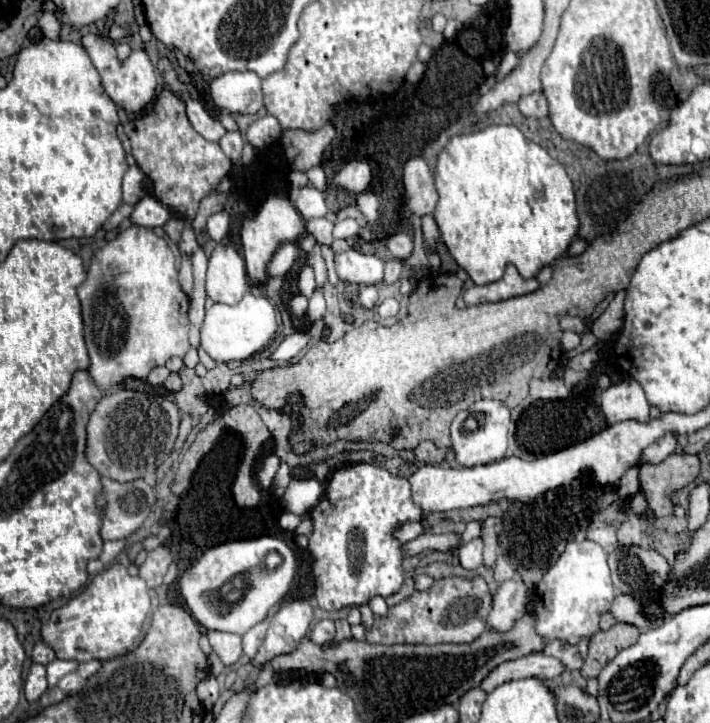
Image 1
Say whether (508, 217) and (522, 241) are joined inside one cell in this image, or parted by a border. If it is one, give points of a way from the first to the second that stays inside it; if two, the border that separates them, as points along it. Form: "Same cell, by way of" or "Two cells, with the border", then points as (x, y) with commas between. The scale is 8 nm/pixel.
Same cell, by way of (508, 232), (523, 238)

